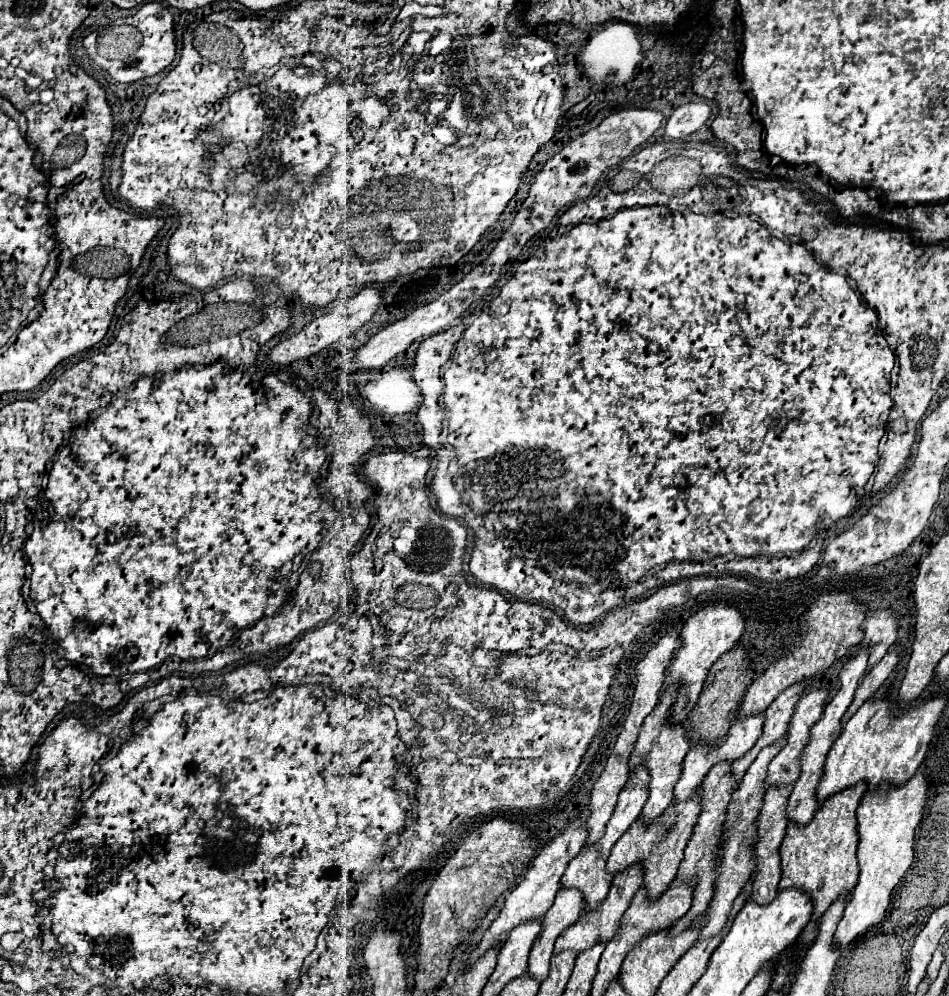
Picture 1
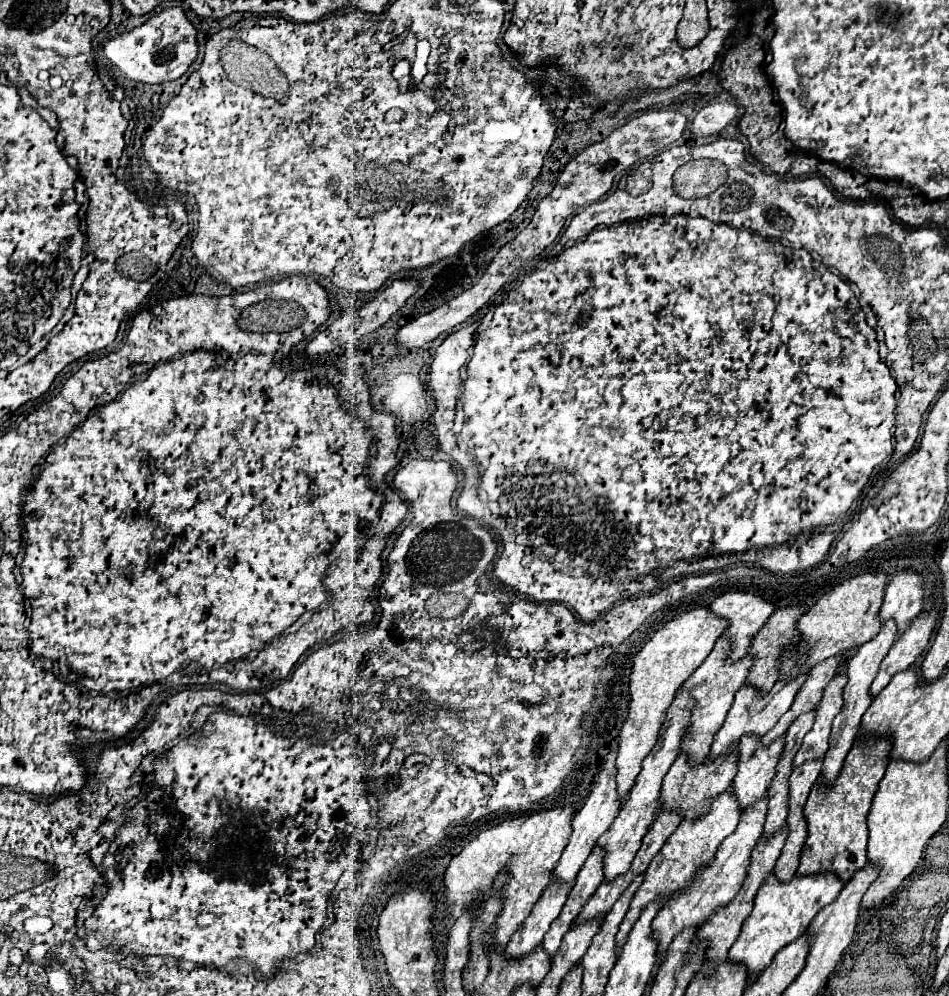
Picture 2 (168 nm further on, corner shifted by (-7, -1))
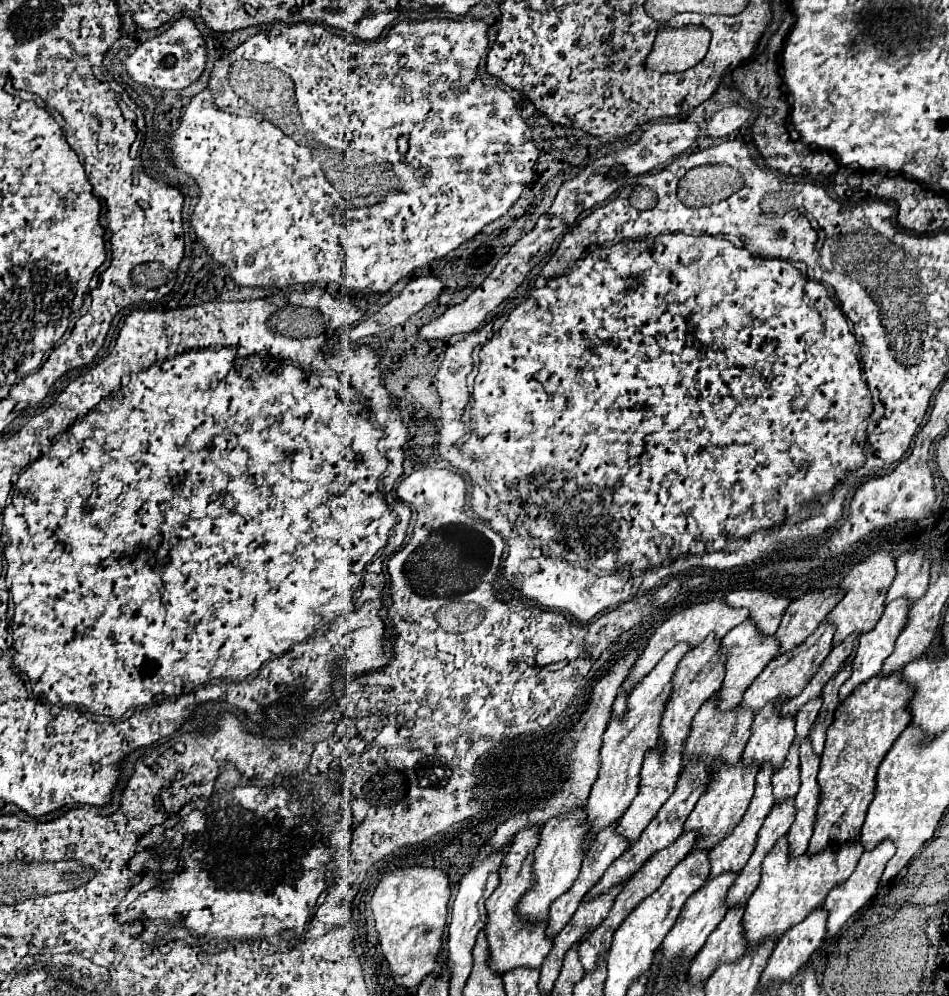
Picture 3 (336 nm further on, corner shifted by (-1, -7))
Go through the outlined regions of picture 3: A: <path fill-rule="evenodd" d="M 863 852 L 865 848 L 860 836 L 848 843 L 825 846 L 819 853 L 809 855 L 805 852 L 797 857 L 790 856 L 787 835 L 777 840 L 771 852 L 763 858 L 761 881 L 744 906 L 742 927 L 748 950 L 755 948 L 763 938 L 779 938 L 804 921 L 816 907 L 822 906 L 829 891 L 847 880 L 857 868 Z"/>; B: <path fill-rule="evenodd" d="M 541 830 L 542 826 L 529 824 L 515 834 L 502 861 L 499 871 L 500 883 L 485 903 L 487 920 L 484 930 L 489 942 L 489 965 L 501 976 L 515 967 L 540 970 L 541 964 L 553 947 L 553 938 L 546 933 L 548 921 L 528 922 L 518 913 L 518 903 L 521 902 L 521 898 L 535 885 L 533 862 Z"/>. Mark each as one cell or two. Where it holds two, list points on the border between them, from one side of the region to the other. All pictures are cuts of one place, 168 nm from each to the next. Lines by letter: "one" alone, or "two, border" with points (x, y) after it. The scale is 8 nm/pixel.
A: one
B: one

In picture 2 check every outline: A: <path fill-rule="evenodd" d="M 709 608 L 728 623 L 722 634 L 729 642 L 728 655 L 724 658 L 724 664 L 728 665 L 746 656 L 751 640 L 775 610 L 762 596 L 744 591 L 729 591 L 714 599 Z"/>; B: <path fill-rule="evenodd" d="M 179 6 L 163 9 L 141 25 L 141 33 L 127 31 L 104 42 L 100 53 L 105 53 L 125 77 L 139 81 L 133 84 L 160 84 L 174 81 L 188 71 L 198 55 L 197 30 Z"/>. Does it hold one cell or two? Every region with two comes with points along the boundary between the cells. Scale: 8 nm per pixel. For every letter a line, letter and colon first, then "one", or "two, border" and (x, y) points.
A: one
B: one

